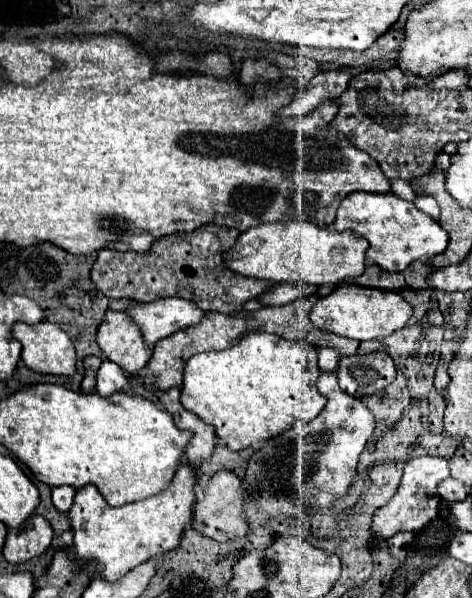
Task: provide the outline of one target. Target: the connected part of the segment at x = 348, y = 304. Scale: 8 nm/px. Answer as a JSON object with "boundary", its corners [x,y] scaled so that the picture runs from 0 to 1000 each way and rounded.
{"boundary":[[[729,472],[712,478],[695,495],[669,505],[657,525],[661,542],[669,548],[750,569],[809,569],[831,555],[856,548],[869,528],[873,528],[873,512],[843,488],[775,482],[750,472]]]}

